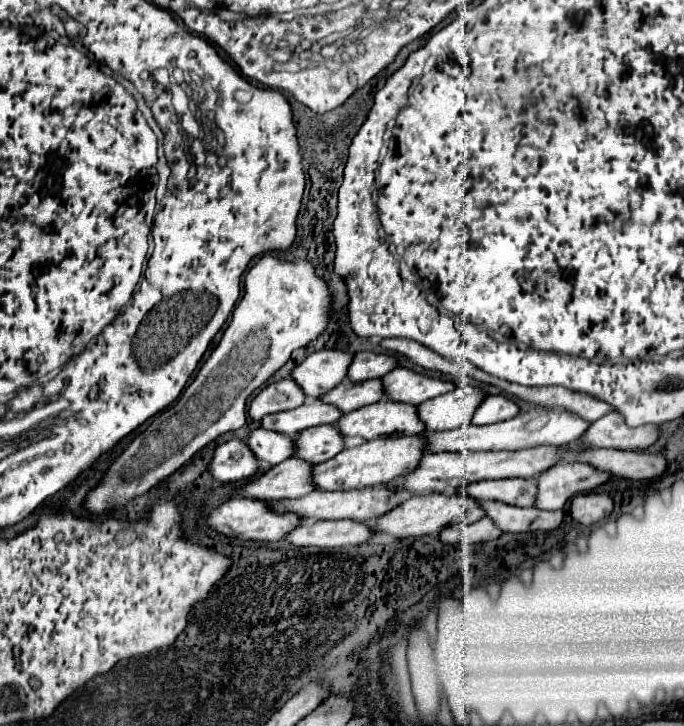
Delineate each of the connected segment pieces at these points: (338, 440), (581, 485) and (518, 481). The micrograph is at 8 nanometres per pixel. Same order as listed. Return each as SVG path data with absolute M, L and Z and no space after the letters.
M313 426L303 430L297 438L297 458L307 462L325 462L345 448L345 438L337 426Z
M565 462L549 468L537 478L537 508L541 510L561 510L567 500L577 494L587 494L601 484L609 482L611 474L605 470L595 470L585 462Z
M503 478L475 482L465 488L473 498L499 500L511 506L533 506L535 504L535 478Z

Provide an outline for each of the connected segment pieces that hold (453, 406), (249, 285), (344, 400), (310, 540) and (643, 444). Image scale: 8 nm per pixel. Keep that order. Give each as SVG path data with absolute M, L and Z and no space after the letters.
M457 386L453 392L431 398L419 404L419 418L425 422L427 430L455 430L467 426L487 394L475 386Z
M265 254L249 268L243 290L243 298L219 346L201 366L193 384L185 388L173 406L153 418L145 432L111 464L101 484L87 496L87 510L103 514L109 508L123 506L169 478L217 436L245 426L247 398L291 358L293 350L319 338L329 324L333 294L327 282L315 274L315 264L309 260L289 262Z
M343 380L337 388L327 392L321 400L335 404L341 412L353 412L367 404L375 404L383 400L383 382L381 380L365 380L365 382L351 382Z
M317 520L305 522L293 530L287 540L295 546L319 546L319 548L339 548L339 546L361 546L375 536L373 528L355 520Z
M609 412L595 420L583 434L581 442L593 448L617 448L617 450L647 450L659 438L659 426L631 428L623 422L623 414Z

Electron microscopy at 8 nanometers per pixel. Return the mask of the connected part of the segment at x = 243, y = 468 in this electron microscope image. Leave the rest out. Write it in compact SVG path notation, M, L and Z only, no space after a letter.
M229 440L217 446L209 472L221 482L249 480L259 472L259 462L255 454L251 454L251 448L247 448L245 440Z

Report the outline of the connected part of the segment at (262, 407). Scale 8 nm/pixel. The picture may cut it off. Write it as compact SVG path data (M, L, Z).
M287 378L281 382L273 382L265 390L261 390L253 398L249 414L253 420L261 420L267 414L299 408L303 402L305 402L303 390L297 386L293 378Z

